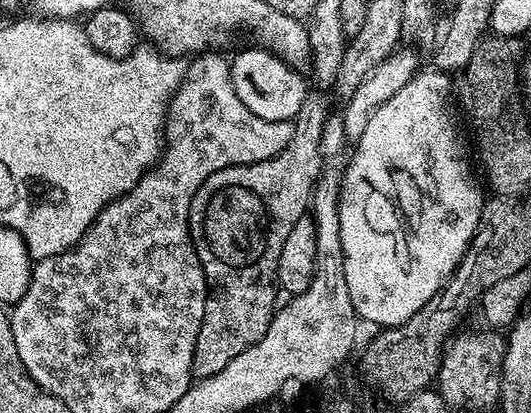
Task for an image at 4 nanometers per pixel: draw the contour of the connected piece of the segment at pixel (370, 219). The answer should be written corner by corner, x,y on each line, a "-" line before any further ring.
440,70
417,71
394,98
387,100
366,122
366,130
362,130
359,140
355,141
356,148
347,157
348,169
345,167
342,172
340,182
340,205
338,206
338,222
340,223
340,233
342,234
342,250
344,251
344,269
346,270
346,286
350,290
352,305
357,317
361,321
369,320
376,326
384,328
394,327
406,322
416,311
422,309
426,304
433,300
436,293
448,281
448,277
459,266
460,260
470,247
473,240
477,239
472,232
472,225
476,222
477,209
481,209
486,201
485,194
480,193
480,188
476,176
468,174
465,168
464,155
461,147
457,145
456,136
453,135
452,123
449,121
449,111
446,110
445,101
450,96
450,80
443,71

